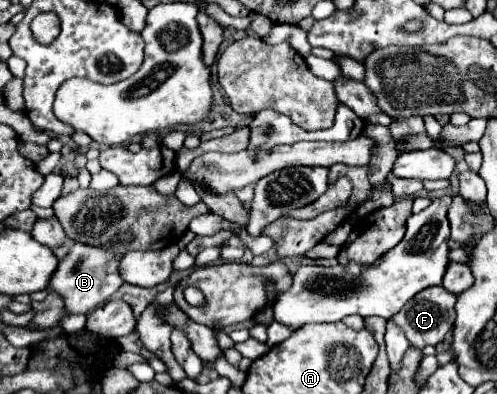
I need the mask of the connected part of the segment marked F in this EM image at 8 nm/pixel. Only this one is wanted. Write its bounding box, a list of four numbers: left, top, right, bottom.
[391,286,457,348]

